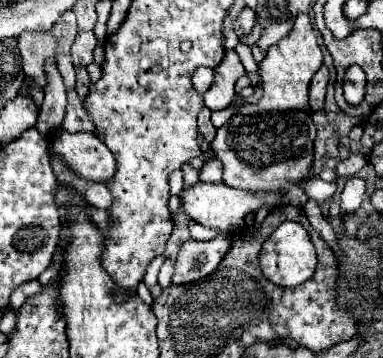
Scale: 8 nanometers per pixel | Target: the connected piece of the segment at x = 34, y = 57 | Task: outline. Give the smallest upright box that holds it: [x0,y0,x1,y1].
[18,32,56,86]

